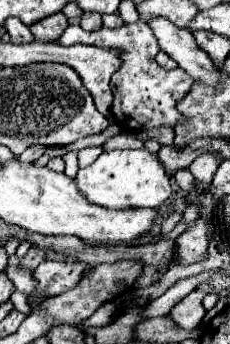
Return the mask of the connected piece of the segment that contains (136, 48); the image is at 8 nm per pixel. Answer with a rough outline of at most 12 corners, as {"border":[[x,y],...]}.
{"border":[[142,20],[86,32],[70,24],[56,44],[122,50],[112,114],[120,128],[176,126],[193,79],[156,62]]}

